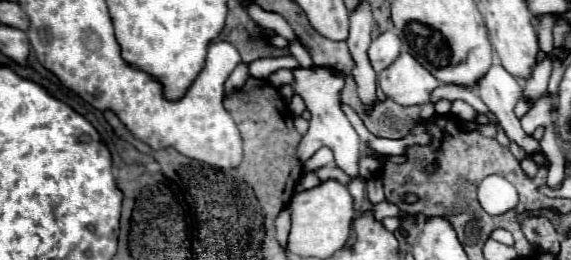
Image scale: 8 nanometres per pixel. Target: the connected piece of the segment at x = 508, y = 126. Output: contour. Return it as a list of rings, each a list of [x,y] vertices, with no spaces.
[[[492,65],[492,69],[480,79],[476,93],[496,115],[500,129],[506,133],[506,137],[520,145],[528,155],[532,155],[532,161],[538,167],[550,167],[550,161],[542,153],[540,141],[528,135],[522,129],[520,119],[514,115],[514,107],[522,97],[522,89],[518,81],[502,65]]]

